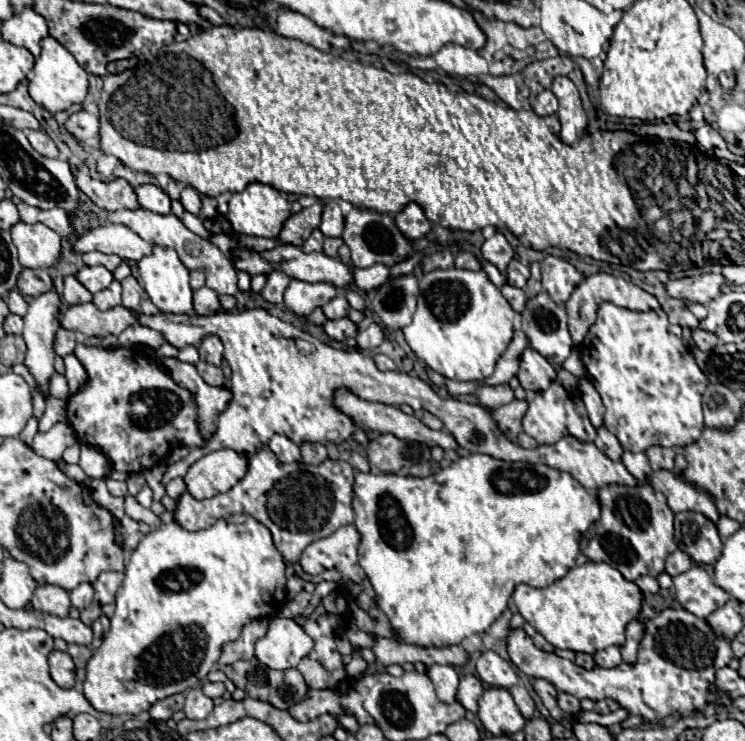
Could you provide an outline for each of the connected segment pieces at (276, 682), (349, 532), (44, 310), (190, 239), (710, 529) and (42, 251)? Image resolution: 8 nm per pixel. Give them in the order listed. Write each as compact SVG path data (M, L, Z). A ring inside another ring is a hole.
M256 657L226 665L224 673L238 689L244 689L248 697L266 701L276 709L288 711L308 693L308 685L298 669L274 671L262 665Z
M354 525L340 527L330 537L308 545L302 553L300 565L306 573L322 573L322 569L336 567L346 581L360 583L364 579L364 571L358 565L358 543L360 535Z
M48 291L48 293L44 293L44 295L32 299L30 305L28 305L28 313L26 313L22 319L24 319L22 337L24 337L26 347L28 347L28 349L26 349L24 365L28 367L30 375L32 375L34 381L36 381L36 385L38 385L42 391L46 391L46 389L48 389L48 381L50 381L50 377L54 375L54 357L56 357L54 347L52 347L52 343L54 343L54 333L56 333L58 327L60 327L60 297L58 297L58 293Z
M140 209L140 211L114 211L114 213L108 213L108 221L110 223L122 223L122 225L130 227L134 233L138 233L142 239L146 239L146 241L150 241L154 245L174 249L178 253L180 261L186 265L186 269L204 273L206 285L210 289L214 289L216 293L226 293L226 295L236 295L238 293L236 271L234 271L232 263L228 263L226 255L218 247L212 247L212 243L208 243L206 239L200 239L196 233L188 231L184 227L184 223L176 215L156 215L156 213L148 211L148 209Z
M682 511L674 515L674 529L678 547L686 551L696 563L714 565L722 553L722 541L716 525L696 511Z
M18 223L12 227L12 241L18 249L20 263L28 269L54 267L60 259L62 237L44 223Z

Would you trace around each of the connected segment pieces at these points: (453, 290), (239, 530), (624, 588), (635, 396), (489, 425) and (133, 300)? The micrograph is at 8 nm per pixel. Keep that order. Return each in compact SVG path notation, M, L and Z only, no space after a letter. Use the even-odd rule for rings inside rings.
M444 269L424 273L420 279L420 297L418 309L410 325L402 327L404 339L410 349L420 357L430 369L454 381L482 381L494 373L494 365L500 355L506 351L512 339L512 307L500 293L496 285L490 283L484 271L466 271L466 269Z
M238 513L238 515L226 515L222 519L218 519L212 527L204 529L204 531L184 531L178 523L170 523L170 525L162 525L158 529L154 529L152 533L148 533L138 547L132 551L130 561L126 565L126 577L116 593L116 611L110 619L110 631L106 633L106 637L102 639L100 649L94 651L94 655L90 657L88 665L86 665L86 681L84 681L84 695L90 701L90 705L96 711L104 711L110 715L138 715L142 711L148 711L156 701L182 693L186 689L196 687L198 683L202 683L202 679L206 679L208 671L212 669L212 665L218 661L220 657L220 647L226 641L236 641L240 637L240 631L244 625L248 625L252 619L262 619L262 617L270 617L272 613L278 613L280 607L286 603L286 577L284 577L284 561L282 555L276 551L274 543L272 543L272 535L270 531L256 521L252 515L248 513Z
M584 563L548 587L536 589L518 585L512 595L520 615L558 649L596 653L610 645L624 645L626 625L640 615L642 591L636 583L626 581L622 573L608 563Z
M602 303L598 309L598 319L584 339L582 359L588 379L600 393L606 407L604 427L618 437L626 451L638 453L646 451L650 445L684 447L700 437L704 429L700 391L708 385L708 379L704 379L704 373L696 367L692 353L684 345L682 329L672 325L662 309L636 313L612 303Z
M262 308L248 309L240 313L220 311L208 317L174 315L174 313L156 313L156 315L136 313L136 321L138 325L150 327L162 333L164 341L168 341L176 349L184 349L188 345L200 347L206 335L216 335L224 345L224 359L232 367L232 383L230 383L232 401L228 403L226 411L220 413L216 433L206 445L190 449L190 455L186 459L170 465L168 471L164 473L164 479L162 479L164 483L176 477L184 477L188 467L196 459L216 449L234 449L236 453L252 455L262 445L266 445L274 433L286 435L296 445L304 441L342 443L350 439L350 435L356 431L356 423L346 413L334 407L334 393L342 387L364 401L384 403L394 407L408 403L414 411L416 409L430 411L432 415L442 419L442 423L454 435L458 445L470 453L484 453L502 461L546 463L558 471L568 471L588 491L596 491L608 483L620 483L620 485L640 483L628 473L628 469L622 463L614 463L602 451L598 451L594 443L580 443L570 435L560 439L554 445L538 445L536 449L522 449L520 445L504 439L500 431L496 431L496 423L492 423L490 411L486 411L484 407L462 403L452 397L440 399L434 393L434 389L422 379L410 377L398 371L378 371L370 355L362 355L360 351L334 349L294 325L270 315ZM294 339L310 341L316 347L316 351L314 353L300 351L294 345Z
M128 275L126 279L120 281L120 285L122 285L122 305L126 309L138 311L140 309L140 291L142 291L140 283L132 275Z

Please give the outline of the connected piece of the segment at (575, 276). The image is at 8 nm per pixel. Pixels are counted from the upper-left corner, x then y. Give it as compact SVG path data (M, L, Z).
M548 255L542 263L542 287L556 303L566 303L570 293L580 285L582 273L578 273L568 261Z

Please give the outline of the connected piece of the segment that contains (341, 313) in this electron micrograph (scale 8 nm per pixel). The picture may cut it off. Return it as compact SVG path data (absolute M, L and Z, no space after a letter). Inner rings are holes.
M344 295L334 297L332 301L328 301L328 303L322 307L322 311L324 311L324 315L326 315L328 319L342 319L342 317L346 317L348 309L350 309L350 305L348 305L348 301L346 301Z

